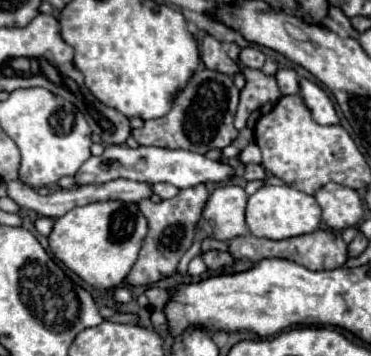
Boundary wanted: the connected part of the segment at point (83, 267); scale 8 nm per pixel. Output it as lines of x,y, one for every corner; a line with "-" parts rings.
100,201
68,211
54,221
54,229
48,237
52,255
62,261
70,271
84,279
96,291
112,291
122,285
132,265
138,259
138,251
146,237
146,219
138,211
136,203

